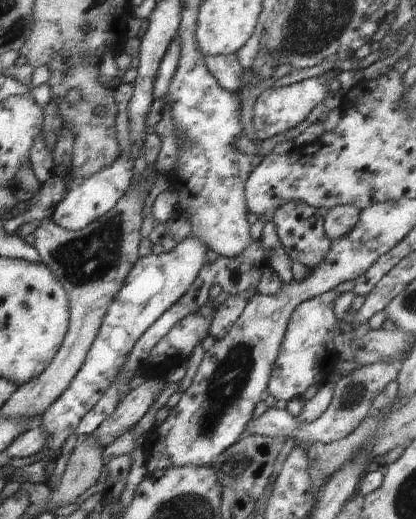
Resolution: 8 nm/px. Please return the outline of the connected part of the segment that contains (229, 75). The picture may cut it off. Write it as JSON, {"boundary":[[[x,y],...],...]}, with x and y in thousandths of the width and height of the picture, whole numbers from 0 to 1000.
{"boundary":[[[567,104],[500,106],[490,110],[495,131],[522,154],[522,160],[558,181],[570,179],[577,168],[577,148],[584,131],[570,116]]]}

